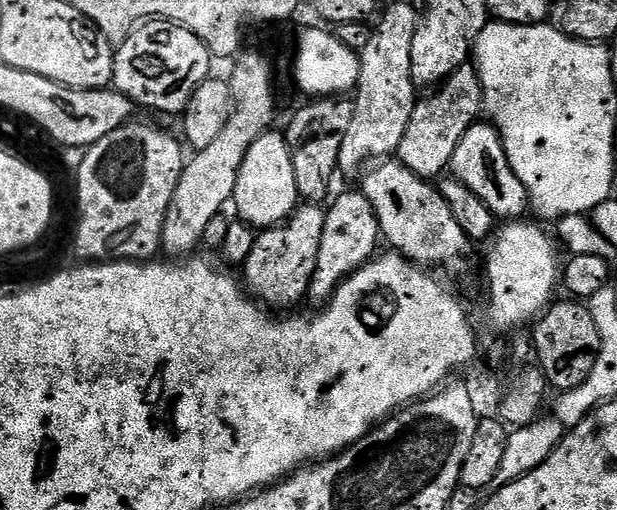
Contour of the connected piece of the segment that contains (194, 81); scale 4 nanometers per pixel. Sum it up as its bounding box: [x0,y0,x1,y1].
[112,20,214,113]

